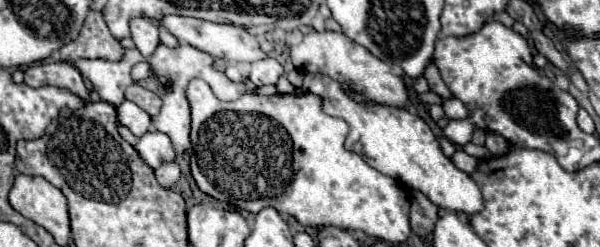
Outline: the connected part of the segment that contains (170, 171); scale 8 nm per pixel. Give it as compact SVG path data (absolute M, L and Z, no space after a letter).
M163 163L159 169L155 169L155 177L161 187L171 189L179 181L179 165L177 163Z

